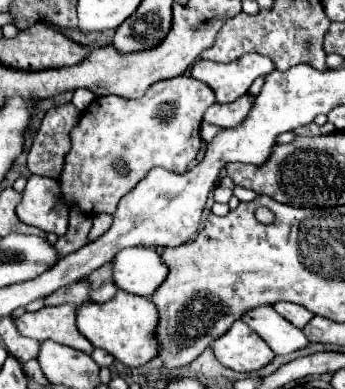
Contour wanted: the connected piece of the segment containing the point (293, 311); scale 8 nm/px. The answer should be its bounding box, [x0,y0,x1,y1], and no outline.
[273,302,313,328]

